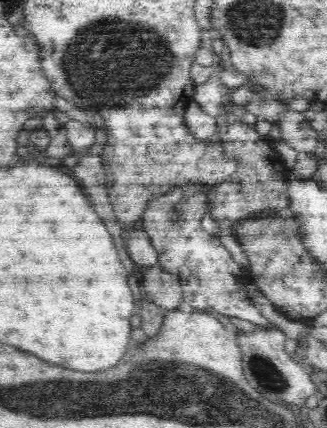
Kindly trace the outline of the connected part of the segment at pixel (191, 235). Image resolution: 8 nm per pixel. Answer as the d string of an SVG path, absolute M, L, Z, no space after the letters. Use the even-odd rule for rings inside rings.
M194 184L188 191L172 191L172 193L160 192L152 196L148 201L146 211L143 211L141 219L144 219L144 231L149 234L154 249L159 253L157 265L179 277L183 290L183 307L191 311L204 312L215 311L226 317L238 317L244 321L250 321L258 325L270 328L268 320L260 314L258 307L253 306L248 295L248 282L242 275L242 267L232 258L230 251L222 246L218 236L209 235L200 225L200 221L208 213L208 197L206 189L202 185Z

